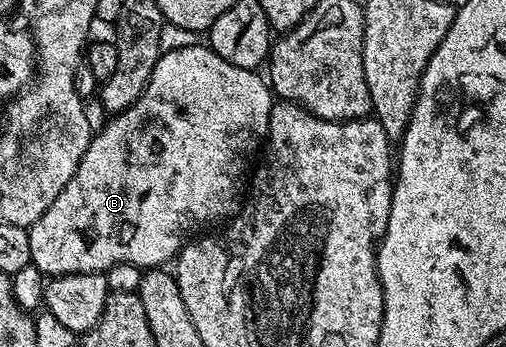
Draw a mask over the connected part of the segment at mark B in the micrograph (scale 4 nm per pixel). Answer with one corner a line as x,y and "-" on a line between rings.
200,43
195,46
187,46
183,50
162,52
141,97
130,108
116,113
102,128
99,128
93,139
89,141
75,174
71,174
71,182
67,182
67,186
63,186
59,198
55,198
55,202
51,202
51,206
47,206
45,213
36,222
29,225
33,265
49,278
79,274
80,272
106,273
111,266
116,264
134,264
135,267
142,270
160,268
168,265
168,260
170,263
176,257
190,234
197,234
208,229
205,228
208,224
217,224
220,220
225,219
228,221
236,216
243,207
243,189
246,187
247,173
250,171
249,159
256,152
258,155
263,141
269,135
269,119
275,103
275,97
268,83
262,77
260,80
257,75
258,73
252,68
231,66
231,62
219,58
219,54
215,54
212,48
202,46

